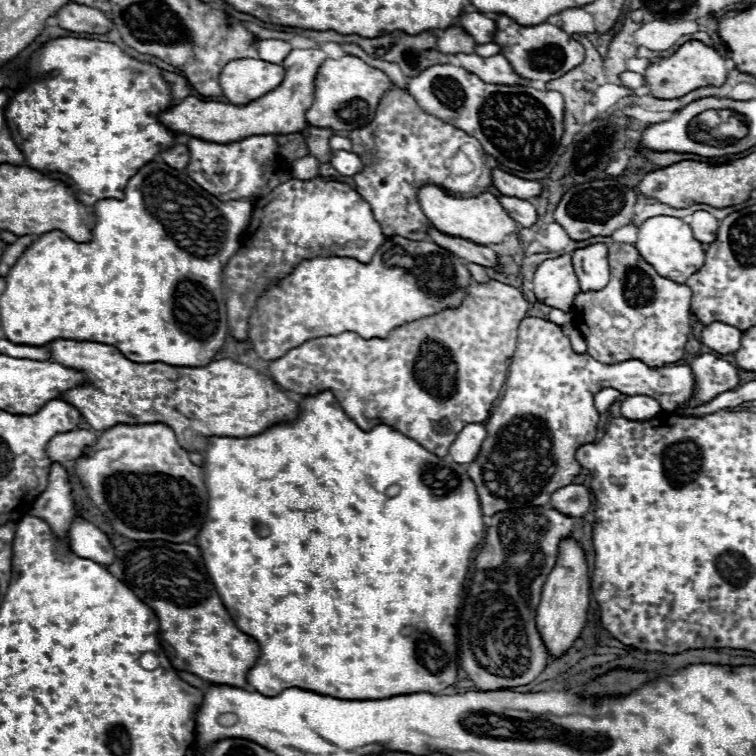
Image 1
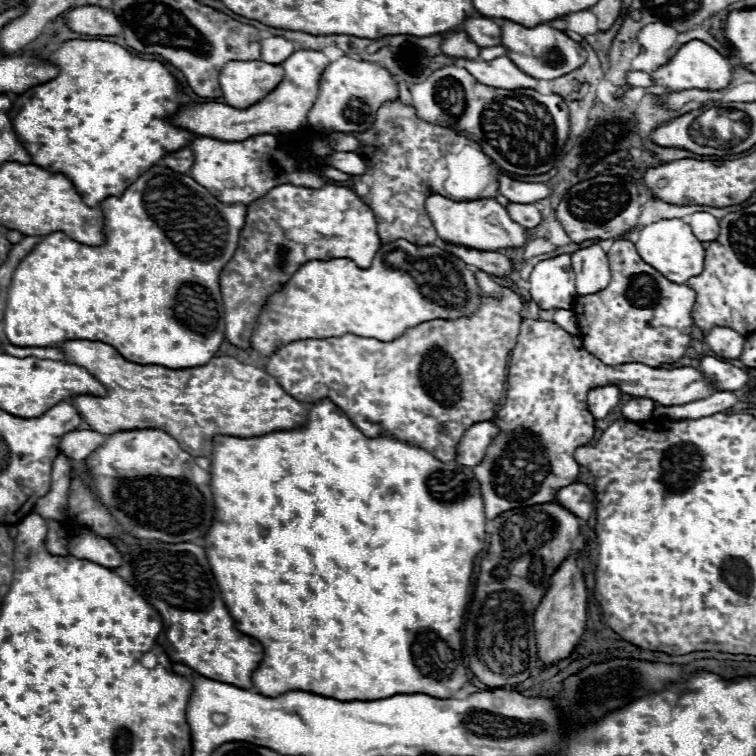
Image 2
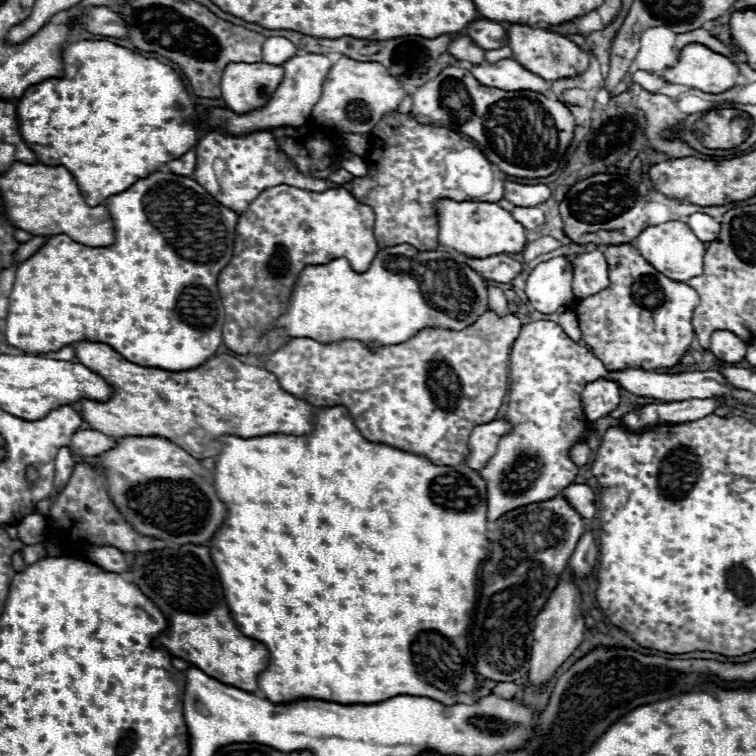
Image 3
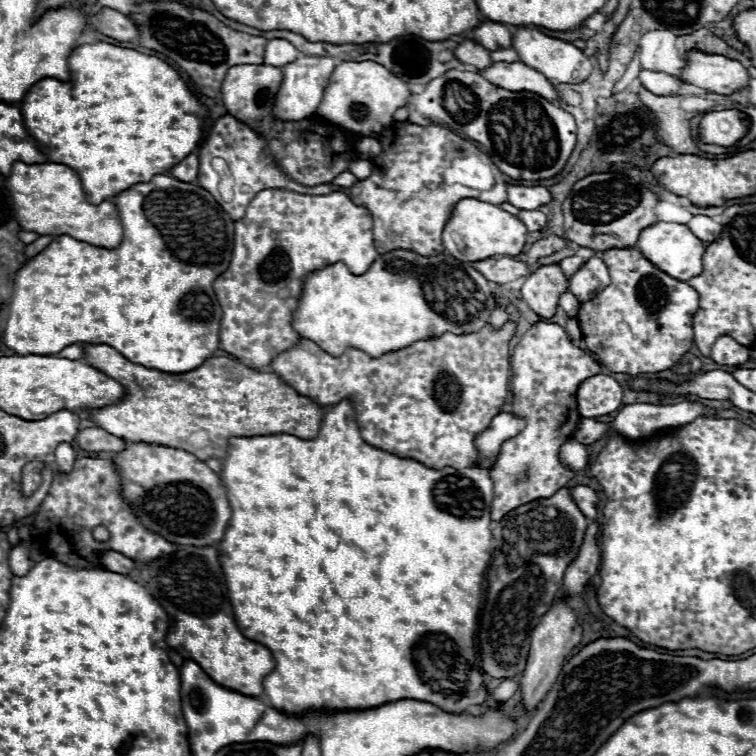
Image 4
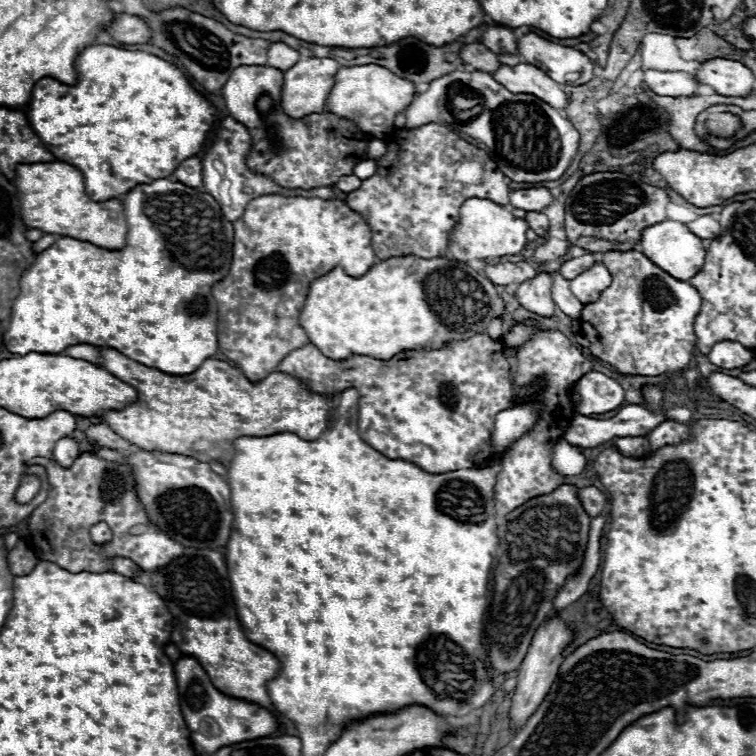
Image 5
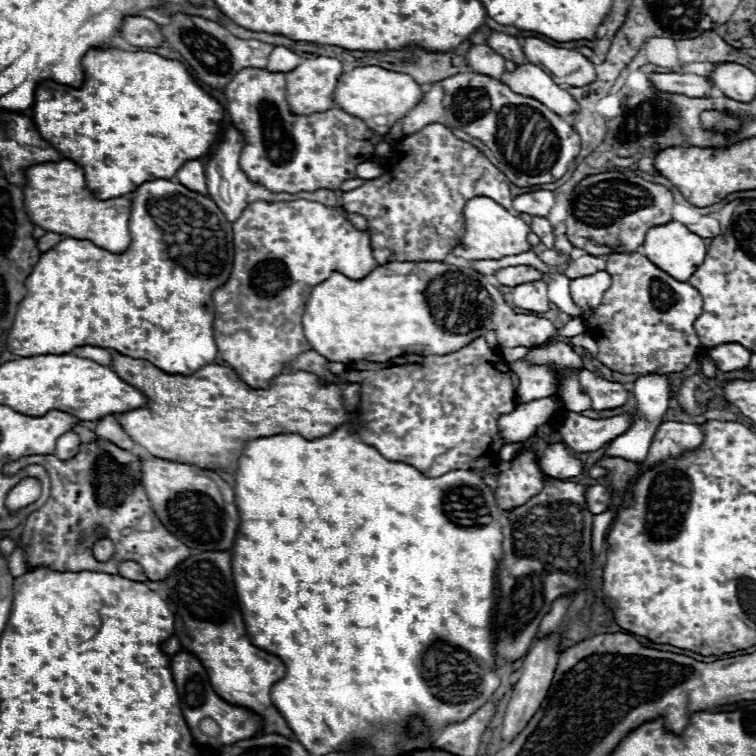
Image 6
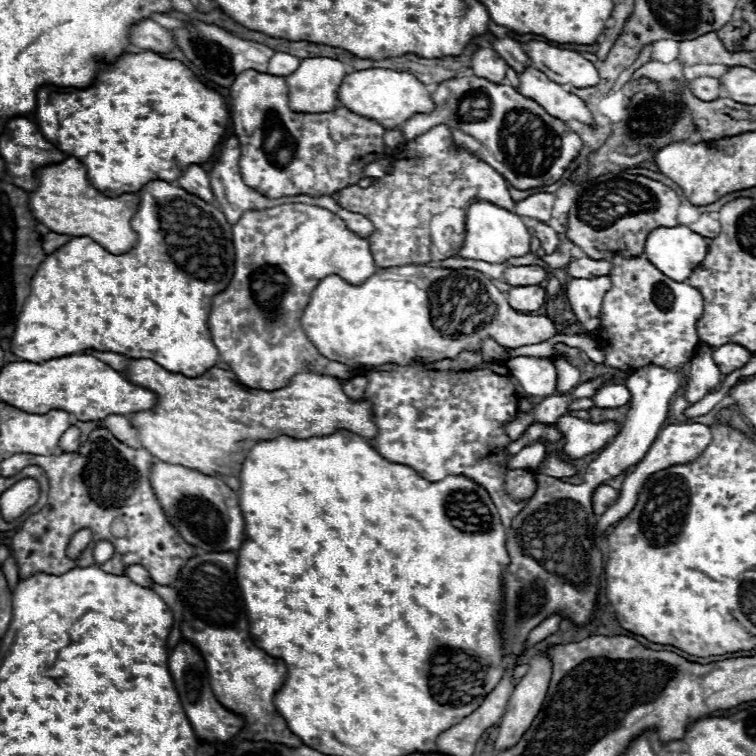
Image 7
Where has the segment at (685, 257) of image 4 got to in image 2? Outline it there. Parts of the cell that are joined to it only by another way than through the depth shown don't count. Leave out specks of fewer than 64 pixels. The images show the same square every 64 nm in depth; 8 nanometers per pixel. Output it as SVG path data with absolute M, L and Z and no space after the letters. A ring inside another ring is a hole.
M664 218L644 226L640 230L636 250L642 256L642 260L646 260L646 264L658 268L662 276L678 284L684 284L688 278L700 274L704 266L704 244L692 234L690 226L684 224L680 218Z

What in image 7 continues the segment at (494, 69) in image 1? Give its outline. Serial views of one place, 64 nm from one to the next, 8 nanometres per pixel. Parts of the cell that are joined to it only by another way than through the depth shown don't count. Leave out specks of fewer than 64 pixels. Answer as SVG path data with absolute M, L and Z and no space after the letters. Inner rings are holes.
M528 66L522 74L518 74L520 78L520 86L518 92L522 96L530 96L532 100L538 100L538 104L542 104L542 108L546 108L552 116L558 116L562 122L568 120L578 120L578 122L592 122L592 114L586 108L586 104L566 92L560 84L552 82L544 72Z

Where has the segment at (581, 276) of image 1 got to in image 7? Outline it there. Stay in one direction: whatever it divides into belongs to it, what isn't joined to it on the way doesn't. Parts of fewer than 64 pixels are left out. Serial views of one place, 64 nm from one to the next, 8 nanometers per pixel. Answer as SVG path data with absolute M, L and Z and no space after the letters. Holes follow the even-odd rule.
M596 276L596 278L572 278L568 282L566 298L576 314L576 320L586 328L586 334L590 338L596 338L596 332L600 328L600 308L602 298L610 290L612 282L608 276Z

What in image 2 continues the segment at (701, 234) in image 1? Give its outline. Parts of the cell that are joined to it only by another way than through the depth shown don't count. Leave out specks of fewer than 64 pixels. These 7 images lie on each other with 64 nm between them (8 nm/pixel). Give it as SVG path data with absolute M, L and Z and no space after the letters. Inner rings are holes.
M694 212L692 216L688 216L688 224L694 236L698 236L698 240L702 242L712 242L718 238L718 232L720 232L718 218L714 218L708 212Z

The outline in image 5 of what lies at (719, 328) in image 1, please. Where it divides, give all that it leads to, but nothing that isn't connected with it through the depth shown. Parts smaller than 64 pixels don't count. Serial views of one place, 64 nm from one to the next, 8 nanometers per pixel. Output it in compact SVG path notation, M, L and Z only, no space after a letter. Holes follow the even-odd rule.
M722 340L712 346L708 358L712 364L716 364L720 368L742 368L744 364L748 364L754 358L754 354L752 354L752 350L744 348L738 342Z

